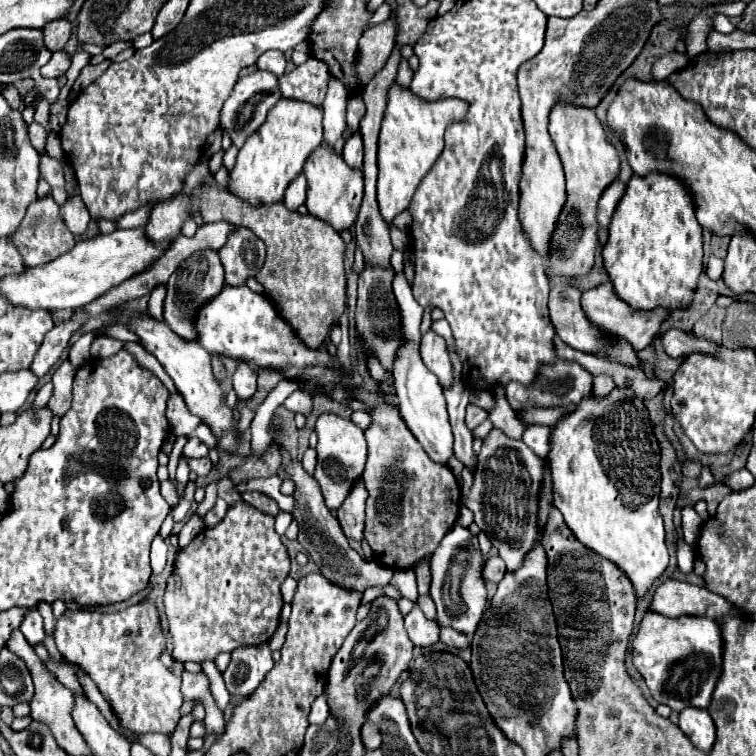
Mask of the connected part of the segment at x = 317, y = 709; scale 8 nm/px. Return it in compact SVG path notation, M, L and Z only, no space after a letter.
M322 695L322 697L318 697L318 699L314 701L312 711L310 711L310 715L308 715L308 721L322 725L322 723L326 721L326 717L328 717L328 705L324 703L324 695Z

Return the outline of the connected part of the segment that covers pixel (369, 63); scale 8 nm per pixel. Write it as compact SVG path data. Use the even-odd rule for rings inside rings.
M386 19L384 23L378 23L364 31L360 39L360 53L356 65L356 73L362 85L368 85L368 81L376 75L376 69L384 65L388 53L394 49L394 37L396 37L394 19Z

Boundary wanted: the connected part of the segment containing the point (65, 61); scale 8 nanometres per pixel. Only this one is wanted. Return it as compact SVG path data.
M58 51L52 55L52 59L40 69L42 77L60 77L68 71L70 67L70 57L64 51Z

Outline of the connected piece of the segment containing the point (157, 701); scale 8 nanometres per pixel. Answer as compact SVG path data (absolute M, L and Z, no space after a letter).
M144 599L116 613L66 611L56 621L54 641L68 663L78 665L94 679L102 697L120 719L122 735L128 741L146 733L174 733L184 697L180 691L180 677L170 673L160 661L168 633L162 629L160 613L152 599Z

